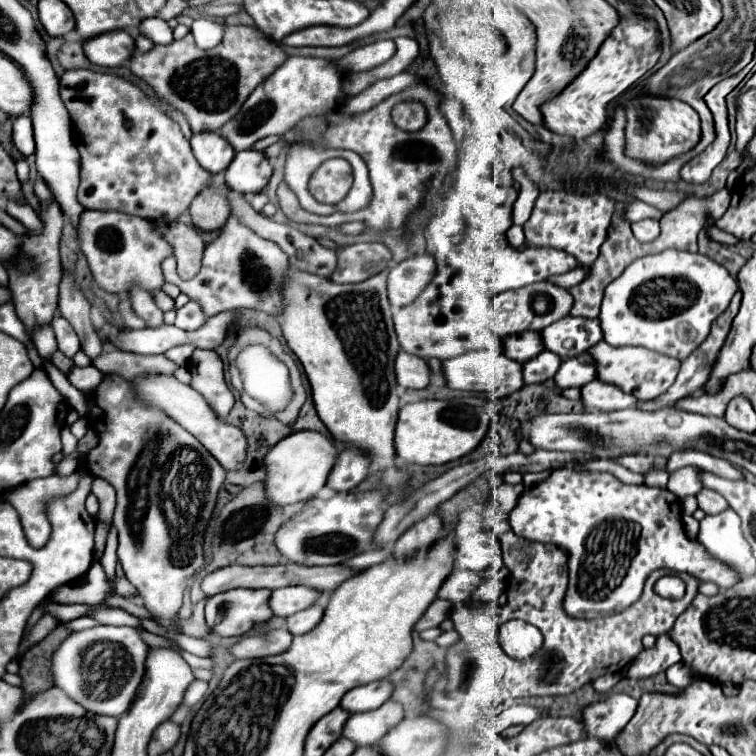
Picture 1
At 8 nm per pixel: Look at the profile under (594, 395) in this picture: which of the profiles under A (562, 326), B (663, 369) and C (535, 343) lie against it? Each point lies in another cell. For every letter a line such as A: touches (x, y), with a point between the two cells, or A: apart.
A: apart
B: touches (614, 384)
C: apart

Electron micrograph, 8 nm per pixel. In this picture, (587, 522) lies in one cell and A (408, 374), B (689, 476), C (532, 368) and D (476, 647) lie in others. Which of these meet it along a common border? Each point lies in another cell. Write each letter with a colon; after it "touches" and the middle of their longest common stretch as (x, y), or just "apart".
A: apart
B: touches (673, 493)
C: apart
D: touches (568, 570)

